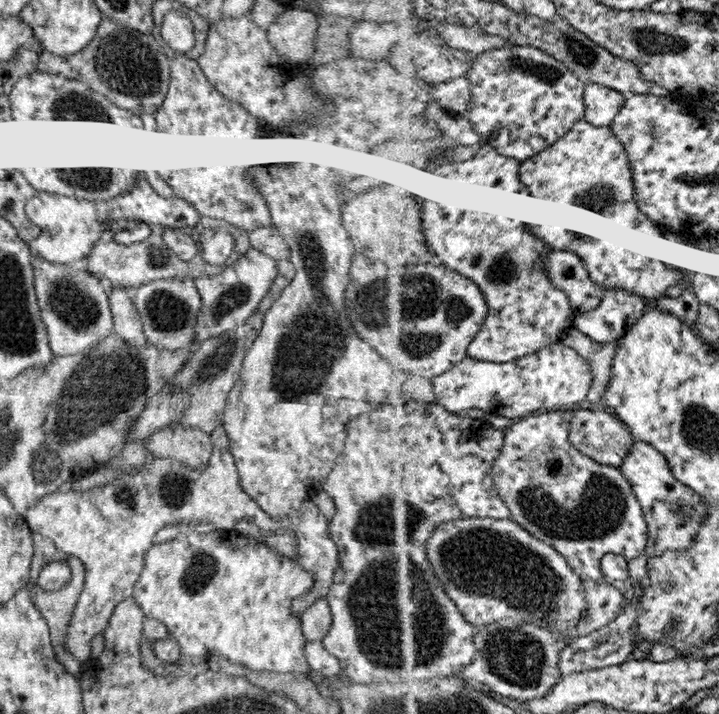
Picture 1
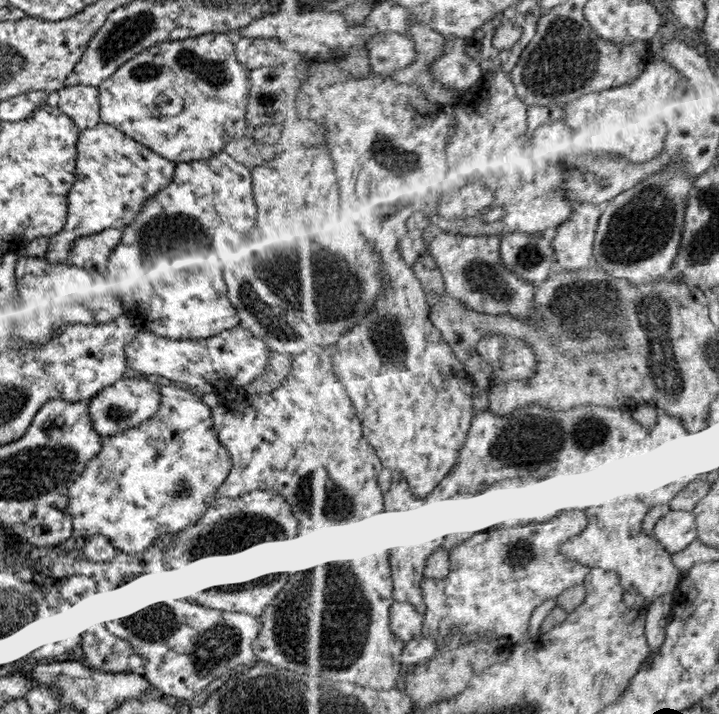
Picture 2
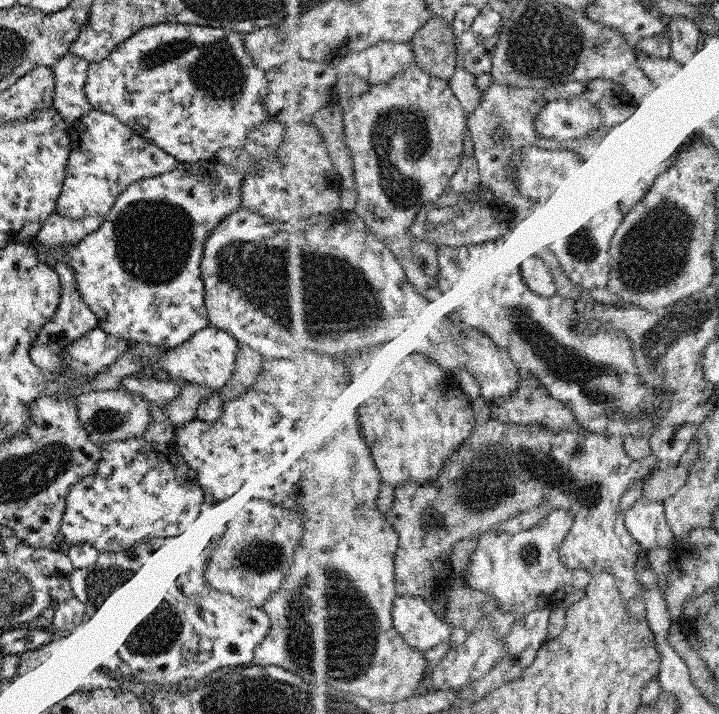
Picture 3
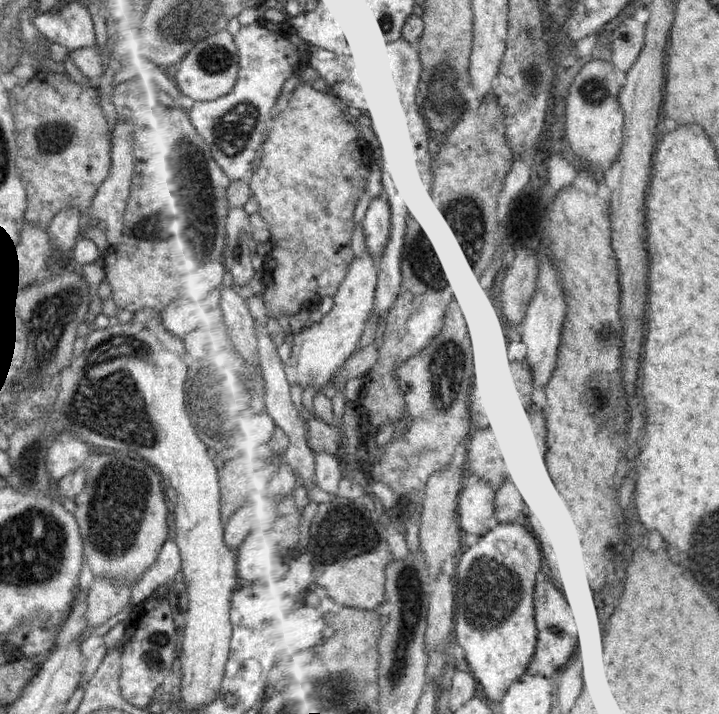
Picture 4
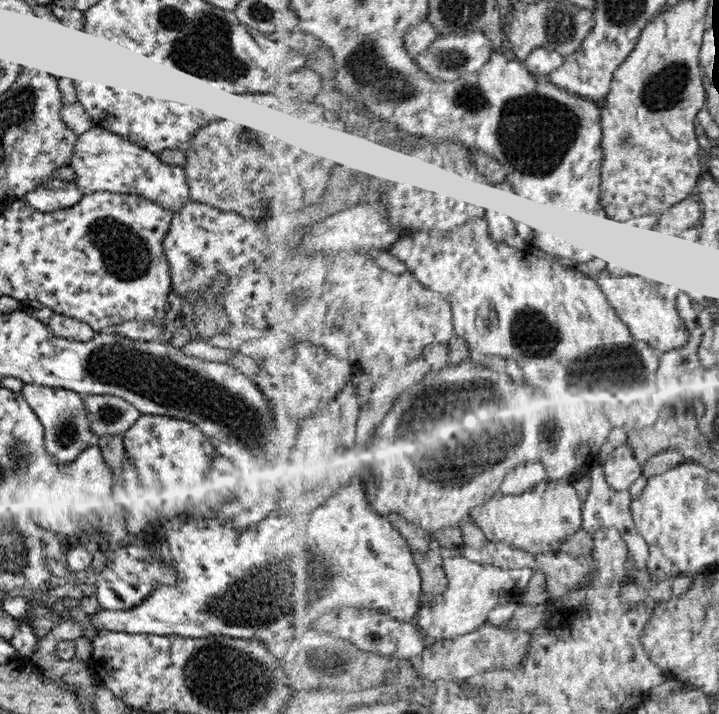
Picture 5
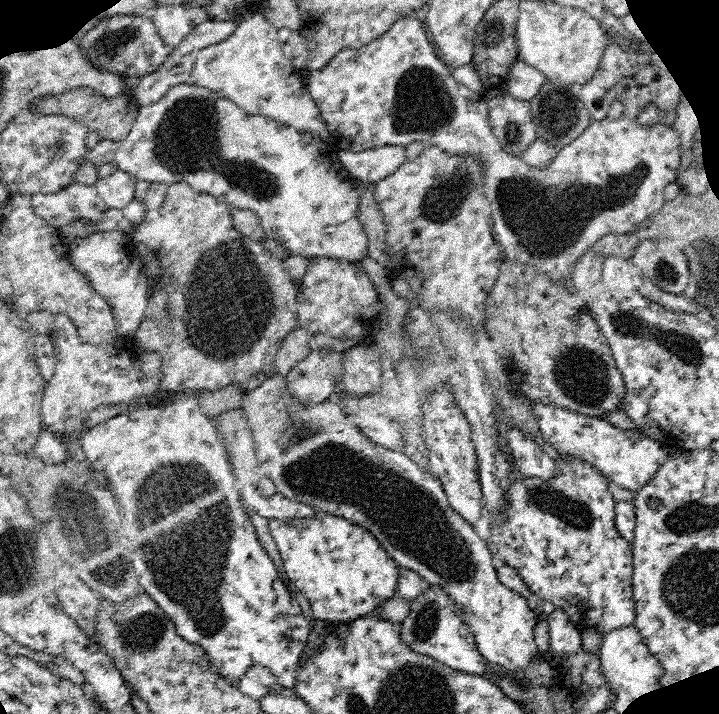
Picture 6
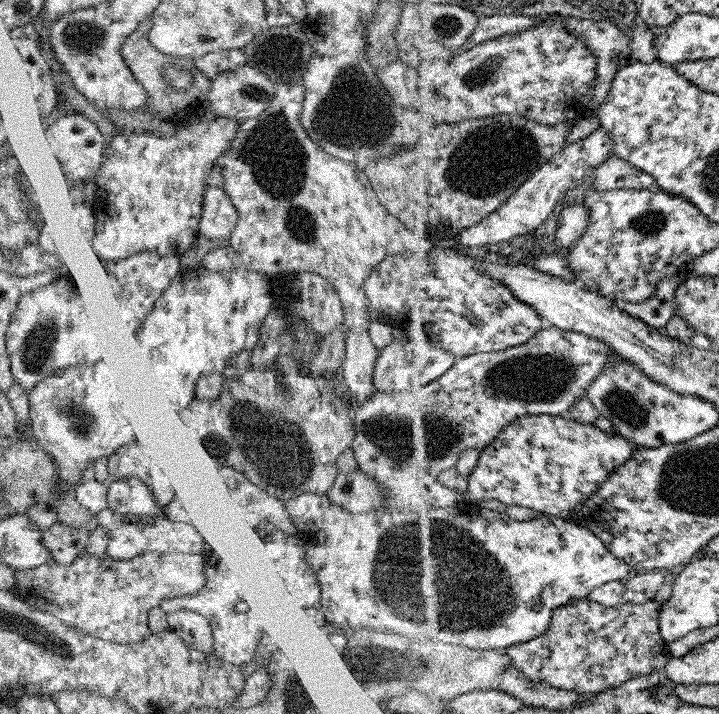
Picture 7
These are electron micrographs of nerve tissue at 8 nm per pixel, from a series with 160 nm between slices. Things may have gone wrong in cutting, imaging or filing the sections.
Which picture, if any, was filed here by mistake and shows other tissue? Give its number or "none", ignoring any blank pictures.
4

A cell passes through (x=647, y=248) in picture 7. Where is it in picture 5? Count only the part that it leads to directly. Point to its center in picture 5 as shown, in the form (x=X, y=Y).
(x=101, y=262)

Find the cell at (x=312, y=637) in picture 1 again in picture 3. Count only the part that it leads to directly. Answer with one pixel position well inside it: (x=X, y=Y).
(x=418, y=623)

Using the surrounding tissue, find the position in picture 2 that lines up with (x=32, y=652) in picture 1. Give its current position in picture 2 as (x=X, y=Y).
(x=690, y=600)

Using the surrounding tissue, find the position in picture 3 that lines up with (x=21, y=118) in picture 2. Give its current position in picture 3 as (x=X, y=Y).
(x=14, y=104)

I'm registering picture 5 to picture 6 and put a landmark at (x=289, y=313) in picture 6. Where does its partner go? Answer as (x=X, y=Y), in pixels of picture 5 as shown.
(x=407, y=379)

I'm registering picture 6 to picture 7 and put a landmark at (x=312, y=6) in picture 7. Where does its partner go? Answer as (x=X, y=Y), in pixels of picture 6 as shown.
(x=618, y=132)

